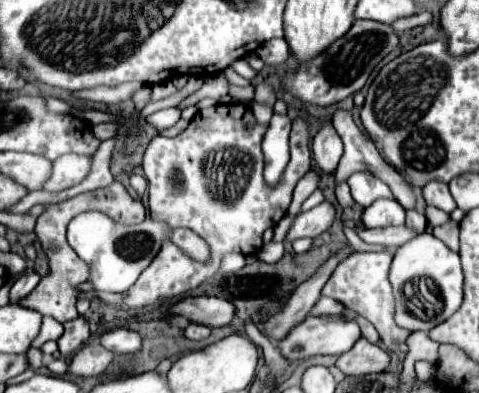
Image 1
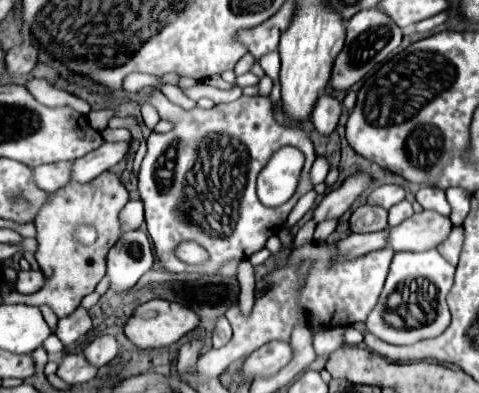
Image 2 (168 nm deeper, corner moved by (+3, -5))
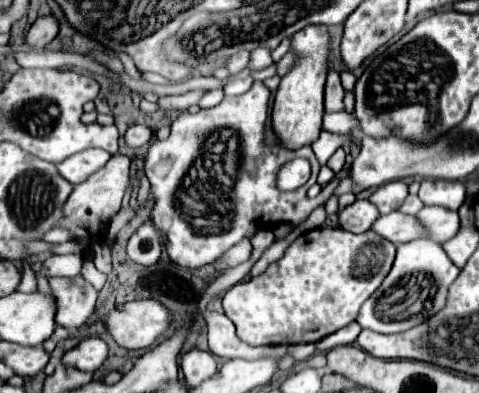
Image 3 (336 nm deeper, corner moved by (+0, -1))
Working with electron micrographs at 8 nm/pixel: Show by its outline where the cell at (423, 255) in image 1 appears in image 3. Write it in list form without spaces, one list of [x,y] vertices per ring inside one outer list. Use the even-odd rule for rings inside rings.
[[[420,238],[420,240],[406,242],[406,244],[398,244],[396,248],[398,248],[396,260],[394,260],[390,274],[384,278],[382,286],[364,302],[364,306],[358,314],[358,324],[362,328],[370,328],[380,334],[406,332],[408,328],[414,328],[416,324],[422,324],[424,320],[432,318],[434,312],[440,312],[444,308],[448,288],[460,274],[460,270],[452,264],[452,260],[446,256],[442,246],[432,240]],[[398,312],[404,312],[410,318],[398,320]],[[418,312],[422,312],[422,314],[418,314]]]

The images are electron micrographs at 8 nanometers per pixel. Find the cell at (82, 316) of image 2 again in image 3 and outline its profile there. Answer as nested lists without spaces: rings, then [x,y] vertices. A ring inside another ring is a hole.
[[[82,276],[48,280],[56,296],[56,324],[76,330],[86,324],[94,312],[98,292]]]

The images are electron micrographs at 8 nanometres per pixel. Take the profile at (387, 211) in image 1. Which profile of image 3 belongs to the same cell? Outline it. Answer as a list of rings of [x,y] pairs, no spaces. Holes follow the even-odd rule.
[[[356,200],[354,204],[338,212],[340,228],[354,232],[354,234],[362,234],[364,230],[368,230],[376,222],[378,216],[380,216],[378,208],[368,200]]]

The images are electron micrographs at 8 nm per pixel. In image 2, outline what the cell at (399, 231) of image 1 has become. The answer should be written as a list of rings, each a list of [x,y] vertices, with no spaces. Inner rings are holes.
[[[423,210],[403,220],[399,226],[389,228],[389,246],[399,250],[431,250],[449,236],[453,224],[447,216],[433,210]]]

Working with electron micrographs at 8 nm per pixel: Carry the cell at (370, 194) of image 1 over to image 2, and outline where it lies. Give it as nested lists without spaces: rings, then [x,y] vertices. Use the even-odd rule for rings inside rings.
[[[385,184],[385,186],[379,186],[371,192],[369,196],[369,204],[375,204],[375,206],[381,206],[385,210],[389,210],[391,206],[399,204],[401,200],[405,198],[405,192],[401,186],[395,186],[395,184]]]

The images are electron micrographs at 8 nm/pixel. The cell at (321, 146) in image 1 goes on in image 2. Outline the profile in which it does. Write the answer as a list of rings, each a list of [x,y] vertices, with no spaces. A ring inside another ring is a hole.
[[[323,94],[315,104],[315,110],[311,114],[311,122],[315,124],[315,128],[321,134],[331,134],[341,118],[341,112],[343,112],[343,104],[337,98]]]

